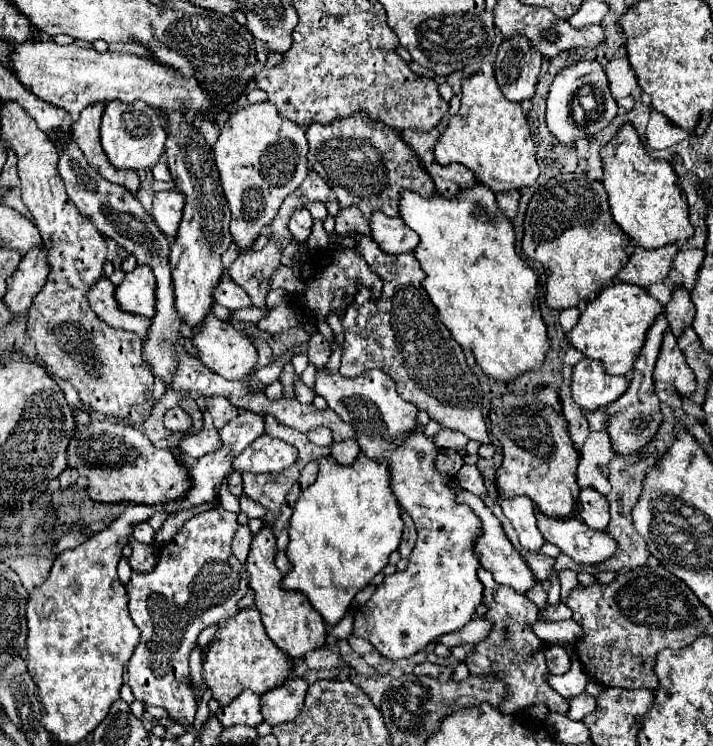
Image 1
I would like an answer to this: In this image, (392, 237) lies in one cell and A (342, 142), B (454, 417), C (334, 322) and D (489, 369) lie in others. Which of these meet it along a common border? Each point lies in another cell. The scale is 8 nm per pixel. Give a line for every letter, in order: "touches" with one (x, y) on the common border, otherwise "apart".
A: touches (382, 212)
B: touches (387, 252)
C: apart
D: touches (412, 230)

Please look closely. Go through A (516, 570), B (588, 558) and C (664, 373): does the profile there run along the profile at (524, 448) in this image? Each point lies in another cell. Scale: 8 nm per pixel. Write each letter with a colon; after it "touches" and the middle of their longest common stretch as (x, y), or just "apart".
A: apart
B: touches (550, 516)
C: apart

